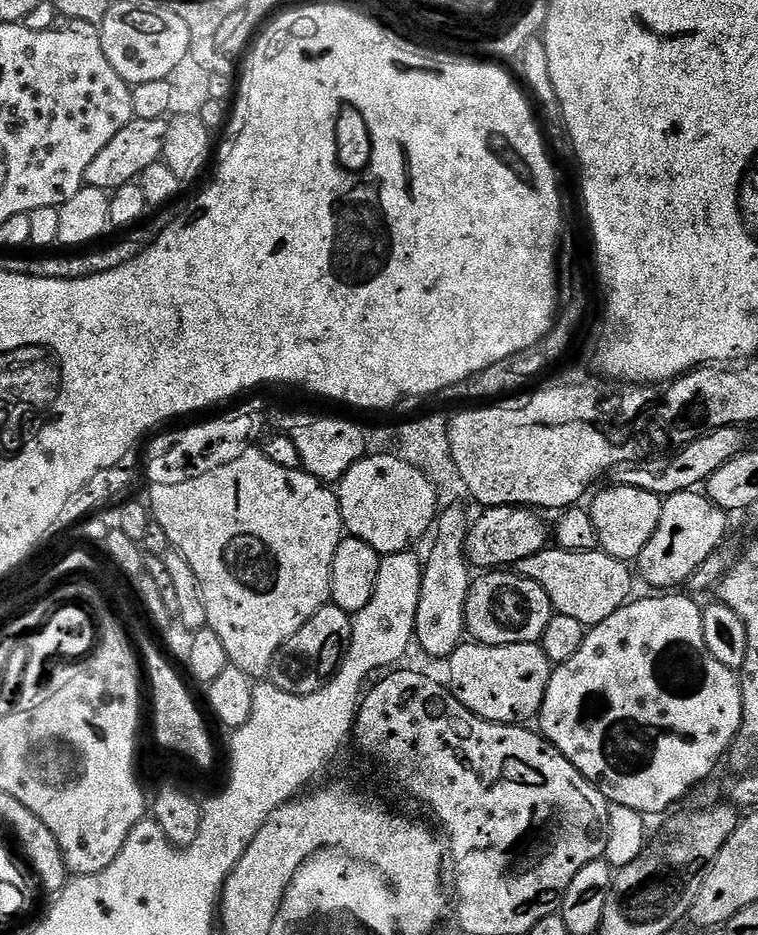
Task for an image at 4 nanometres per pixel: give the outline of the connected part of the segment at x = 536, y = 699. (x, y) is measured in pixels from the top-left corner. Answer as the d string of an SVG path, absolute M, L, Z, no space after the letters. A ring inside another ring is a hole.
M462 642L458 645L448 657L446 667L447 683L454 698L458 698L466 710L495 724L519 725L539 717L553 670L553 665L549 664L539 644L490 646L475 642Z

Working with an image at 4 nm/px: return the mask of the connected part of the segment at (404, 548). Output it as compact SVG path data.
M365 454L354 466L350 466L350 470L346 470L346 474L338 482L335 494L340 503L345 533L366 542L366 546L374 546L374 550L381 557L393 555L395 552L407 552L429 535L433 531L438 509L442 504L437 488L422 469L391 454Z

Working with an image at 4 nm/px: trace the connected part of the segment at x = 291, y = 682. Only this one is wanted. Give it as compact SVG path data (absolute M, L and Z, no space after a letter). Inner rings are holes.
M331 602L317 610L314 618L276 651L270 669L271 683L286 694L305 696L323 688L340 667L352 641L352 616Z

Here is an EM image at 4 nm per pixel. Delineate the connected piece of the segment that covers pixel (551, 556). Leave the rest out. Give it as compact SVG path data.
M549 546L523 560L518 571L546 590L546 598L550 598L559 615L574 618L582 622L585 629L590 629L598 622L606 622L614 610L629 603L633 593L632 572L628 568L631 567L625 561L599 550L571 552L559 546Z

